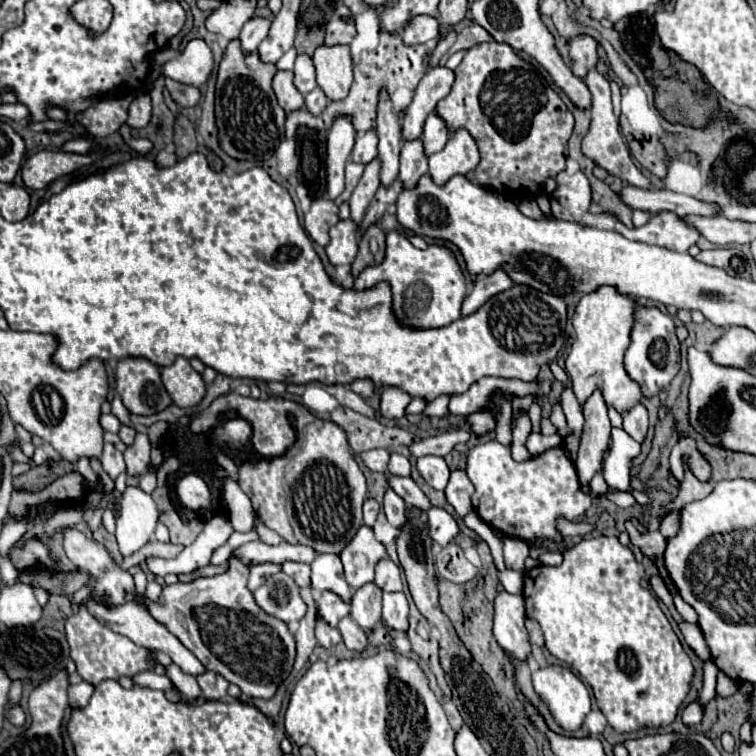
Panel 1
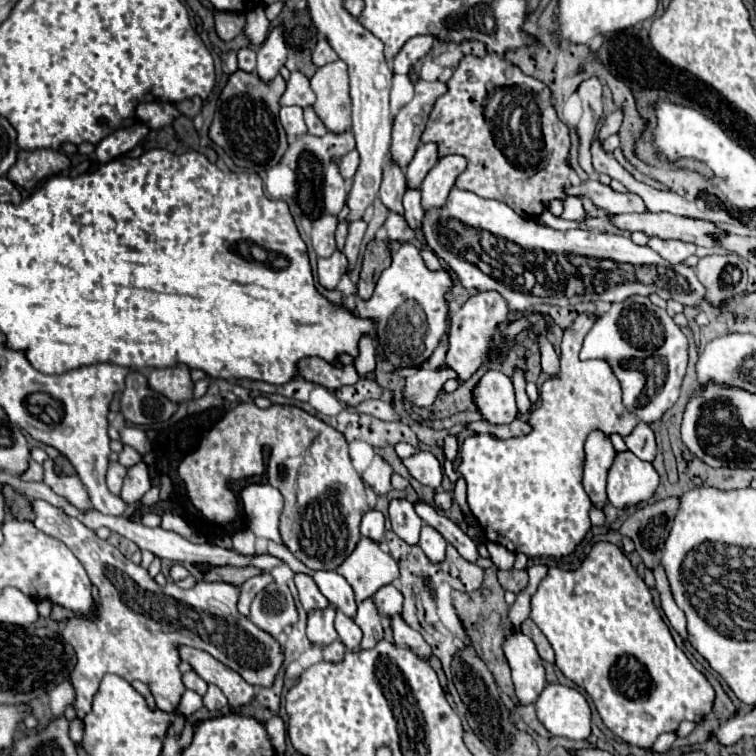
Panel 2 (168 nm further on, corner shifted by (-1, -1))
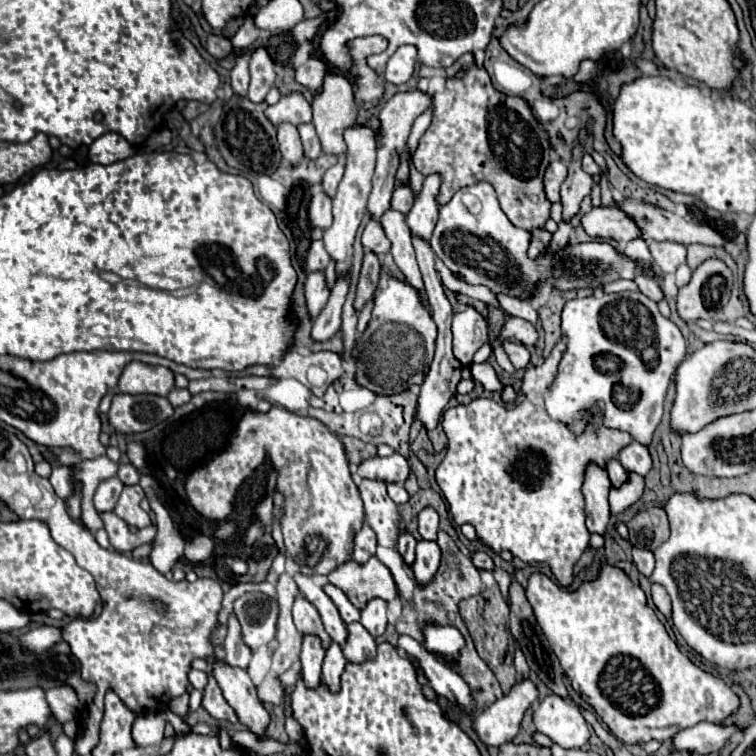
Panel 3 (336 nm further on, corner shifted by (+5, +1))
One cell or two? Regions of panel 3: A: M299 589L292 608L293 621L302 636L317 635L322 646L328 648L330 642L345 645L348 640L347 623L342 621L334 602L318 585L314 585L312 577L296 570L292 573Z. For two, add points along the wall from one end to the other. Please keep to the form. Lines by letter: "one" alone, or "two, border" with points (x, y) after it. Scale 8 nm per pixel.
A: two, border (299, 594), (301, 593), (315, 607), (319, 613), (323, 628), (331, 641)

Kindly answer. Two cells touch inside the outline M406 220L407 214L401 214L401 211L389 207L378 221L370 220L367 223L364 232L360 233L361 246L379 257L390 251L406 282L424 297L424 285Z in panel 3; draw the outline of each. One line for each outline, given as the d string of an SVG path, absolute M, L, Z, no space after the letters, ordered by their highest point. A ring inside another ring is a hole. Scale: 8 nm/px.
M391 206L378 221L389 239L392 257L401 273L404 274L406 282L420 291L424 297L424 285L412 246L411 231L406 220L407 214L401 214L401 211L393 210Z
M370 220L361 232L361 246L365 250L373 251L373 254L382 257L385 253L391 252L391 244L379 221Z

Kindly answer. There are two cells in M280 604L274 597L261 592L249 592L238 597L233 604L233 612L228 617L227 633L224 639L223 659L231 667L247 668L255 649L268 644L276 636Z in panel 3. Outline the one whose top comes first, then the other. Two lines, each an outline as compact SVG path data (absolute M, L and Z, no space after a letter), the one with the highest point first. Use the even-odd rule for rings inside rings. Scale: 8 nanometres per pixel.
M261 592L245 593L234 601L233 613L240 622L244 641L252 652L275 638L280 604L274 597Z
M232 614L228 617L227 633L224 639L225 652L223 659L226 660L231 667L247 668L252 658L252 649L246 645L243 634L241 634L240 622L236 615Z

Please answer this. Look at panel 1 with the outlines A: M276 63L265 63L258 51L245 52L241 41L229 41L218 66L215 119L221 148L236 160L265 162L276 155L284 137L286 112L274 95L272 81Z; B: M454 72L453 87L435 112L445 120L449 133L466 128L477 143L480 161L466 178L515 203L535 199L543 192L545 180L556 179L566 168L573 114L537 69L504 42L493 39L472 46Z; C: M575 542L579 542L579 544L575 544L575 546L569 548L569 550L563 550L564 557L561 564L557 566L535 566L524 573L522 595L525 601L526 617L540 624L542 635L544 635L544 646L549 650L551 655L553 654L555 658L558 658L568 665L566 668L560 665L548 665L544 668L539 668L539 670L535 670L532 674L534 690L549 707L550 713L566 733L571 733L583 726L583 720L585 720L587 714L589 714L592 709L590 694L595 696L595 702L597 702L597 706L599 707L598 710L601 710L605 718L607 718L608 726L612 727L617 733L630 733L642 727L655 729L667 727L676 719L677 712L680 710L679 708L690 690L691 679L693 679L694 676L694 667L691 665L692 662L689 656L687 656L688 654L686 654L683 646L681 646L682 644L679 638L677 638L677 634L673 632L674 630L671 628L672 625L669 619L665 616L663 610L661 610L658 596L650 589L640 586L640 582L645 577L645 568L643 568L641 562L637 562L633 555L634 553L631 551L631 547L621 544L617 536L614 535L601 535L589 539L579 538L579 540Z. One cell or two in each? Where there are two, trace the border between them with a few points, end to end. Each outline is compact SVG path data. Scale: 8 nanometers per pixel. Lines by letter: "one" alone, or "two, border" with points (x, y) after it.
A: one
B: one
C: two, border (568, 667), (576, 673), (591, 693)

